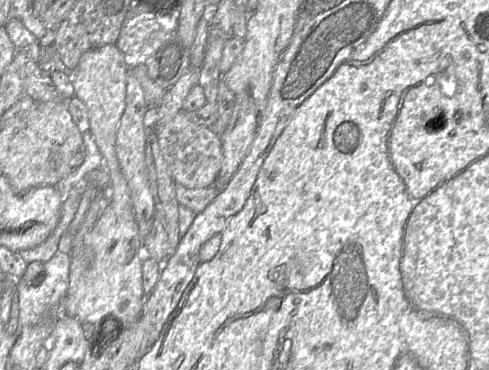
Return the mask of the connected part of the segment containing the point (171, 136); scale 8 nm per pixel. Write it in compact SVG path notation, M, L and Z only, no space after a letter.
M180 111L170 122L155 127L160 151L176 184L186 188L208 188L215 184L222 166L220 136L212 127L195 124Z

